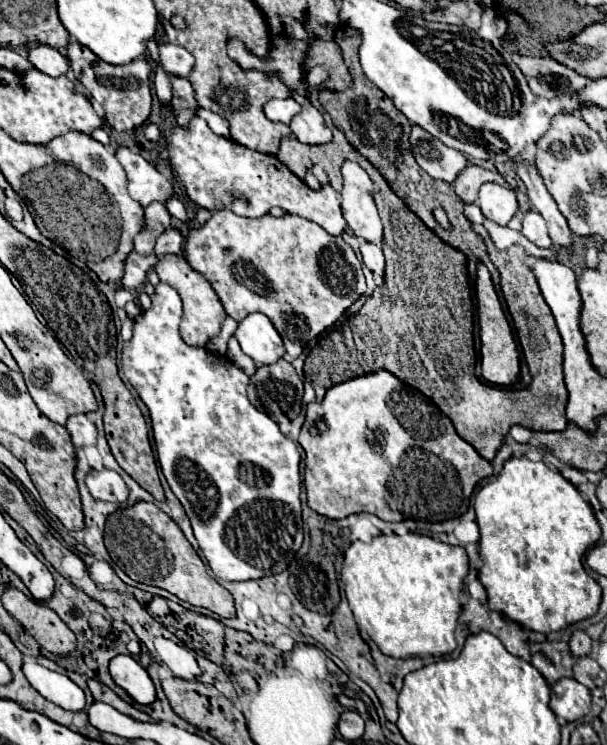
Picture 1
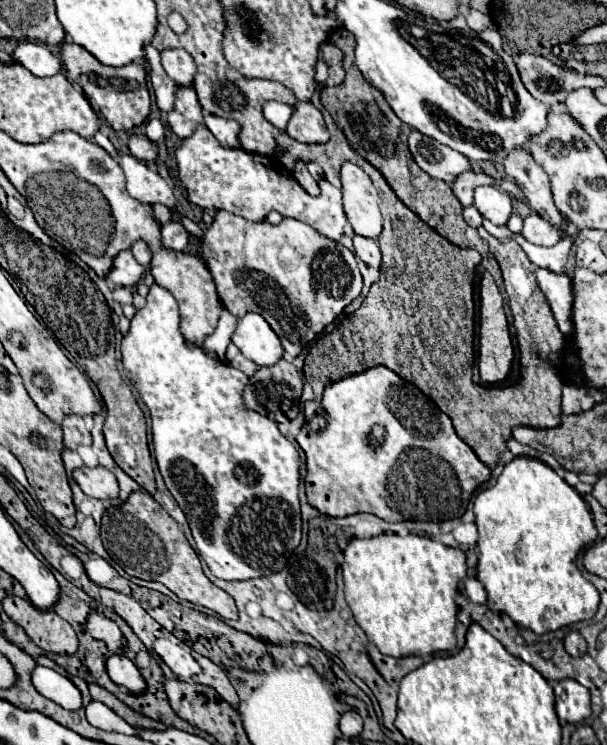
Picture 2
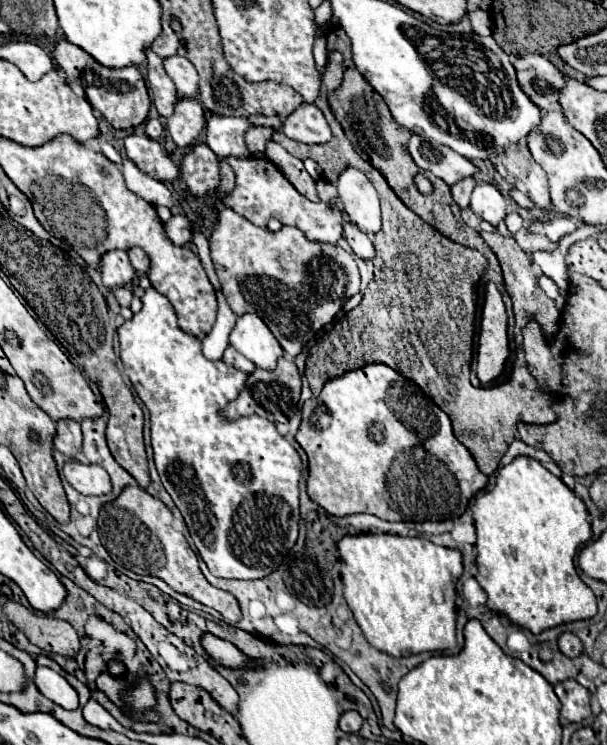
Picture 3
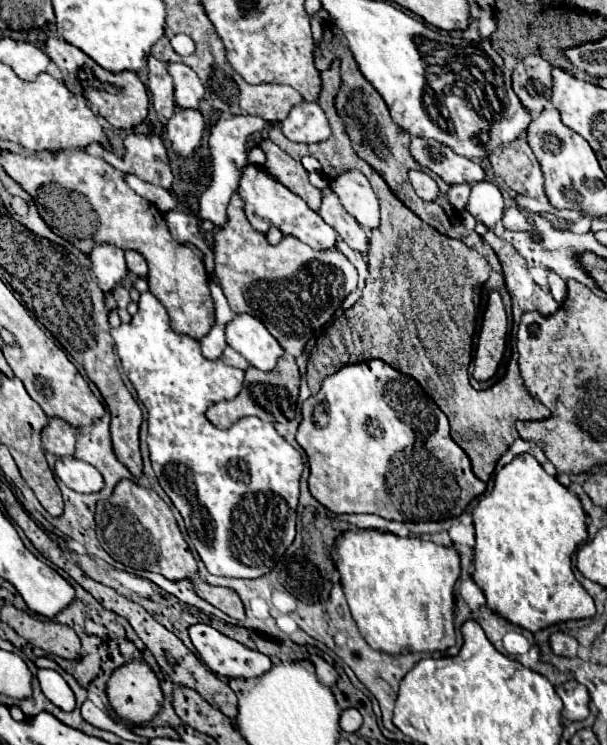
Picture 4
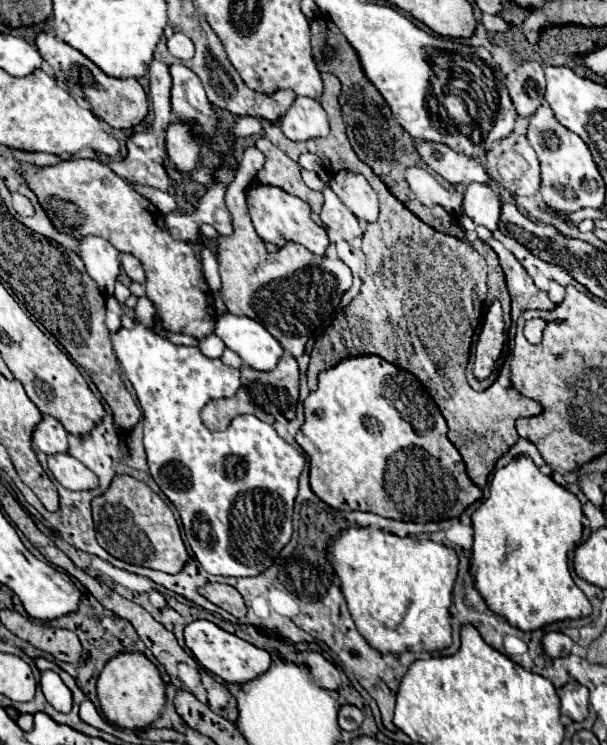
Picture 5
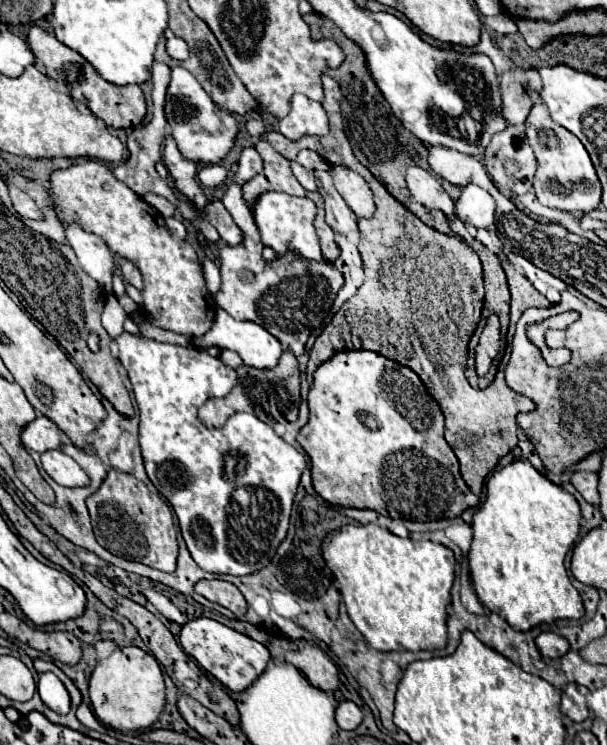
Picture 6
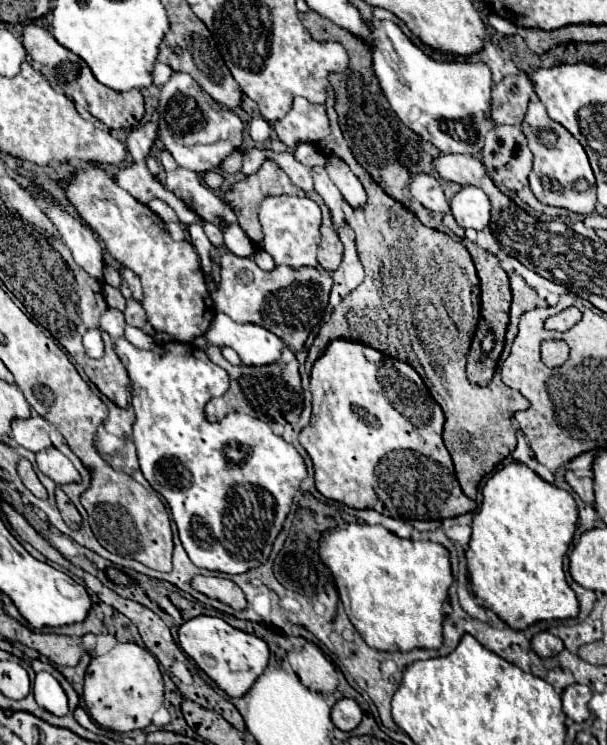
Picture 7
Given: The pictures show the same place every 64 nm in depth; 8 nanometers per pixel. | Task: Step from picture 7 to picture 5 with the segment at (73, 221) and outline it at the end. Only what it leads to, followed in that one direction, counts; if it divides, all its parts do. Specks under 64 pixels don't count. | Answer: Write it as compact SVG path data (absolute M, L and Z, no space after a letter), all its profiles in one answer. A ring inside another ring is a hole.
M86 236L78 242L80 258L86 266L86 272L100 286L102 294L112 296L114 282L120 274L120 252L104 238Z

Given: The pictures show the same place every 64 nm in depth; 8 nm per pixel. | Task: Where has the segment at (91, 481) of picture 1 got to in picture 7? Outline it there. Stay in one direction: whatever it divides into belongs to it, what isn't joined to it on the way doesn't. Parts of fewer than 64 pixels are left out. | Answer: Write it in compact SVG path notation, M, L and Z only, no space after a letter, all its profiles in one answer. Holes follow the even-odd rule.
M46 448L46 450L38 452L36 462L38 462L38 468L48 478L52 478L58 486L82 482L82 476L80 476L80 472L76 472L74 464L62 452L58 452L56 448Z

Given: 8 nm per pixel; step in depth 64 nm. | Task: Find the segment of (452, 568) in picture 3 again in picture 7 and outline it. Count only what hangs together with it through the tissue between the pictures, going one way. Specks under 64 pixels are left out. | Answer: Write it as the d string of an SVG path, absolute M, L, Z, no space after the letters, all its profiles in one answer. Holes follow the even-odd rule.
M344 524L320 538L320 558L330 568L334 582L338 586L344 610L366 640L370 648L376 650L414 650L414 648L440 648L442 646L442 620L444 602L448 600L448 588L452 584L450 552L434 542L414 542L404 540L386 530L384 526L370 524Z

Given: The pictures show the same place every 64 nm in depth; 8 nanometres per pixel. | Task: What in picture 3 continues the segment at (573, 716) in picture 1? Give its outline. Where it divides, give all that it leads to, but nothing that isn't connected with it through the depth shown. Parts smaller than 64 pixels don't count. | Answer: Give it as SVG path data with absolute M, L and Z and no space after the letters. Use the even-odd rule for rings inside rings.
M564 680L554 686L556 696L562 702L560 716L568 722L582 722L590 712L590 692L576 680Z

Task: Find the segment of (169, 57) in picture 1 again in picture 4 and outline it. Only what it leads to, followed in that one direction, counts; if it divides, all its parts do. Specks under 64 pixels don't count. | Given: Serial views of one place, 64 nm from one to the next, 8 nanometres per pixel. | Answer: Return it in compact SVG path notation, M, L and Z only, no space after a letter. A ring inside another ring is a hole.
M168 62L168 74L174 78L174 98L178 108L198 108L204 88L196 72L182 62Z

